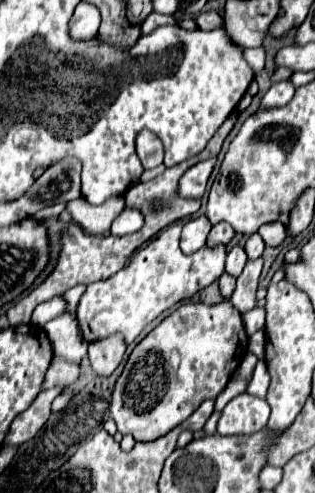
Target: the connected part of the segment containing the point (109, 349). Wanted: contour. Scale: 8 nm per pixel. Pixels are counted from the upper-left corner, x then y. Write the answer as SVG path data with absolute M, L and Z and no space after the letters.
M109 335L105 339L89 343L89 359L91 359L93 371L103 377L111 375L119 367L125 355L125 349L127 349L127 343L123 335Z

